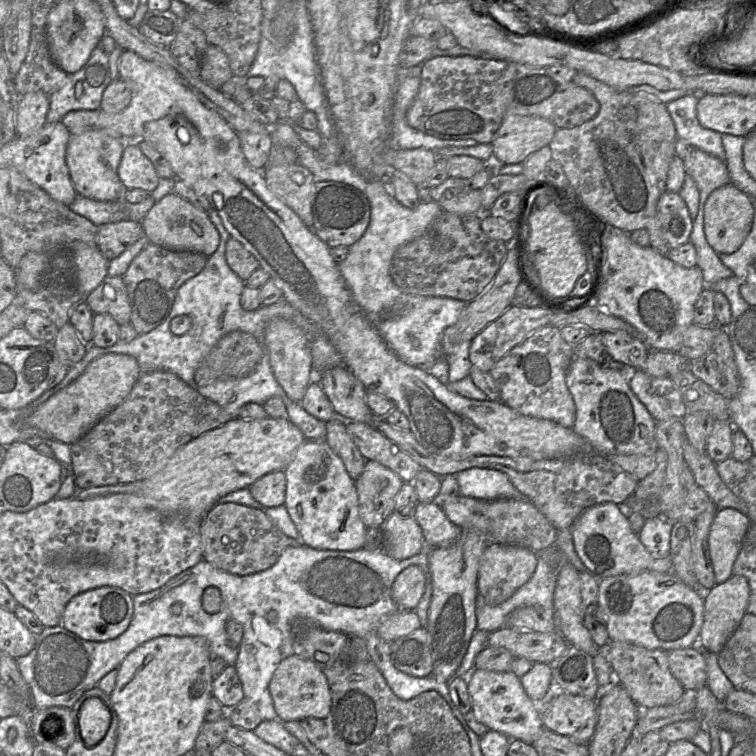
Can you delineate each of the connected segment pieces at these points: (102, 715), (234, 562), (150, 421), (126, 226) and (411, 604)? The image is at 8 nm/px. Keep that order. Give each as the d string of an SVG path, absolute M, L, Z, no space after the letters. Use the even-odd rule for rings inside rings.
M97 698L87 699L78 715L79 734L89 747L97 744L106 734L111 719L109 709Z
M234 503L216 504L202 519L200 535L203 543L203 560L219 570L236 576L255 574L269 569L277 562L285 548L298 542L277 529L265 515L264 509Z
M167 371L142 373L128 397L71 445L71 468L78 491L116 484L136 483L158 473L175 452L205 432L233 419L222 407L203 397L178 376Z
M124 220L103 224L98 227L96 246L110 261L132 246L143 234L141 222Z
M411 565L401 571L392 584L392 598L399 609L414 610L426 587L424 570Z

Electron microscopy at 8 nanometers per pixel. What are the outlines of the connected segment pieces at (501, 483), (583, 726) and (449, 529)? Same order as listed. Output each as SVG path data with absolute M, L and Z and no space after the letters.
M474 467L453 475L458 483L460 496L485 501L521 496L509 477L499 470Z
M567 692L555 693L551 701L542 707L541 720L546 729L566 736L579 744L587 744L595 731L597 723L597 699Z
M418 501L414 519L422 530L425 545L430 547L447 546L456 541L462 532L435 502Z

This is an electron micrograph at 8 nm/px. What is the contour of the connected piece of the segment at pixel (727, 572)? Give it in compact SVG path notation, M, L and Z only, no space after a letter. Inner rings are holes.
M723 508L716 512L708 536L716 584L724 583L733 575L734 562L750 525L747 515L734 508Z

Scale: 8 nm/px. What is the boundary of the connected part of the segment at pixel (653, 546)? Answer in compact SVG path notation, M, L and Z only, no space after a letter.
M664 517L649 518L645 520L641 531L637 534L655 559L663 559L670 555L672 523Z

